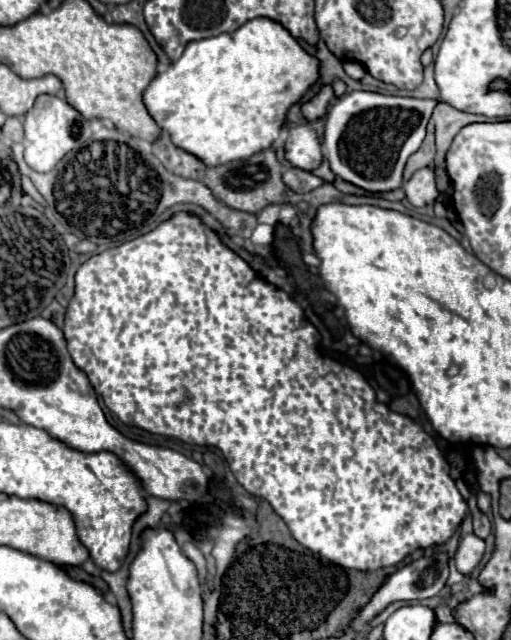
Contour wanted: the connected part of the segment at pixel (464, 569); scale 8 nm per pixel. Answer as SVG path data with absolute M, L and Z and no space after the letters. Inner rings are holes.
M466 534L456 550L456 568L462 572L462 574L470 574L480 558L484 556L484 550L486 550L486 544L482 538L478 538L476 534Z

